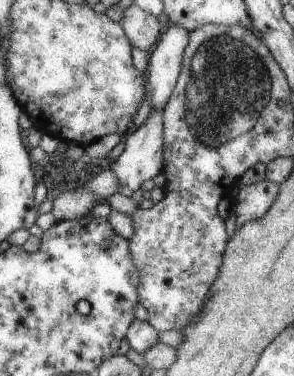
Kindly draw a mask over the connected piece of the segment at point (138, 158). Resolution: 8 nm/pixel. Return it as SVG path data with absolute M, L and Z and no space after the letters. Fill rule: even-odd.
M162 111L149 113L145 121L122 138L124 142L121 154L111 163L110 170L117 179L117 191L125 197L130 197L131 193L146 179L152 179L155 175L162 173L163 167L163 117Z

